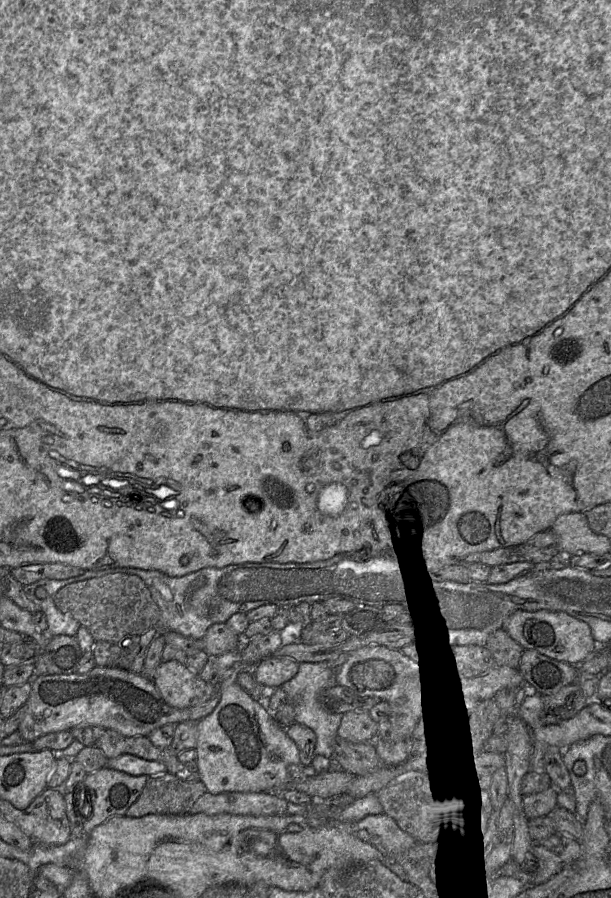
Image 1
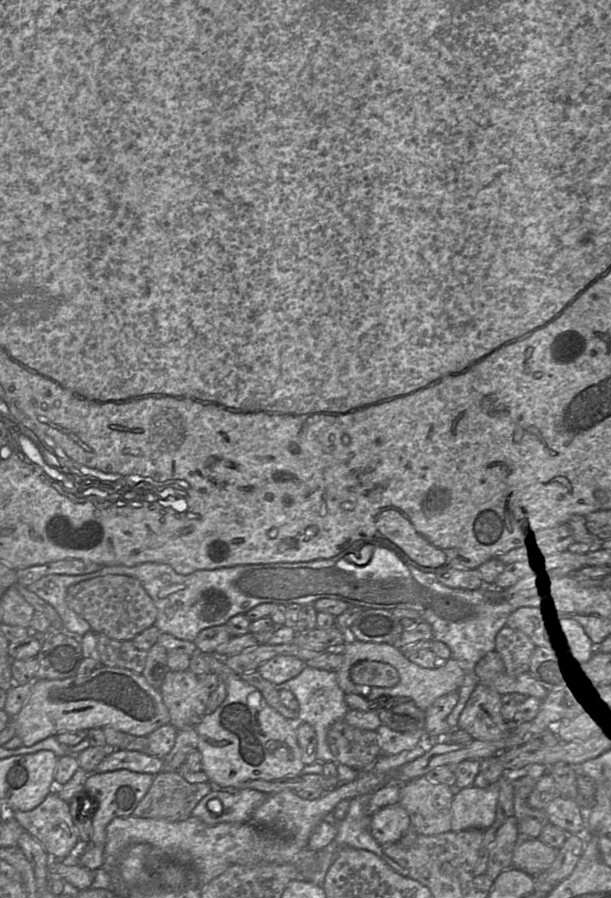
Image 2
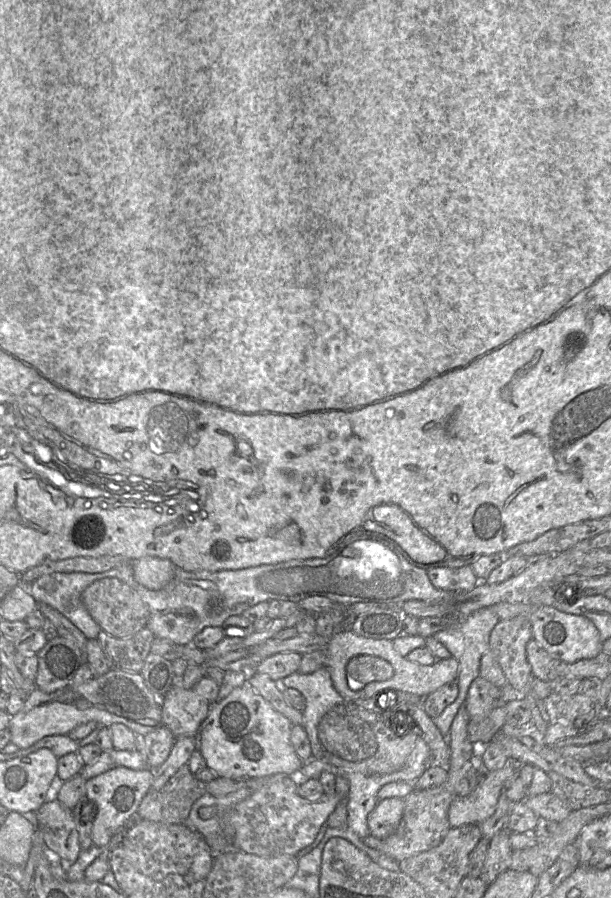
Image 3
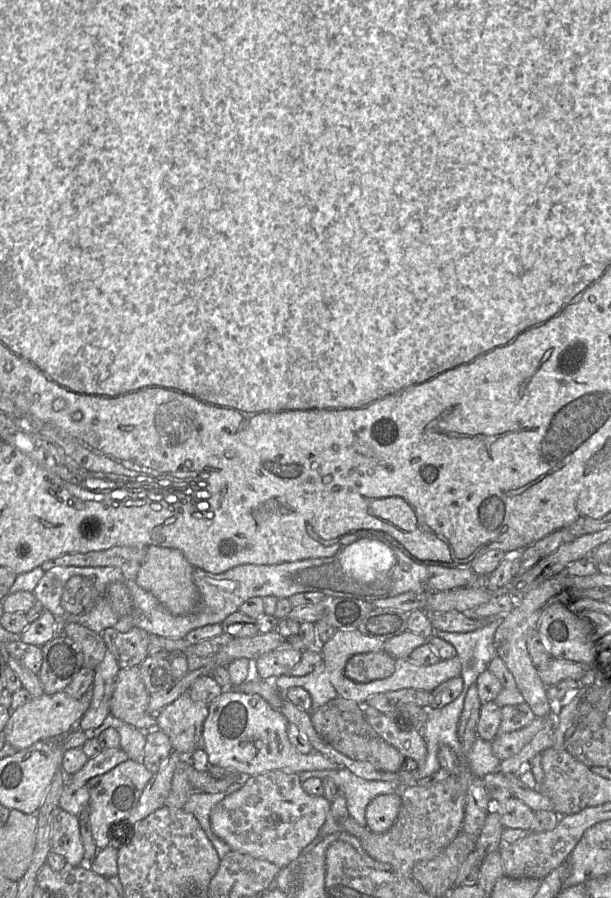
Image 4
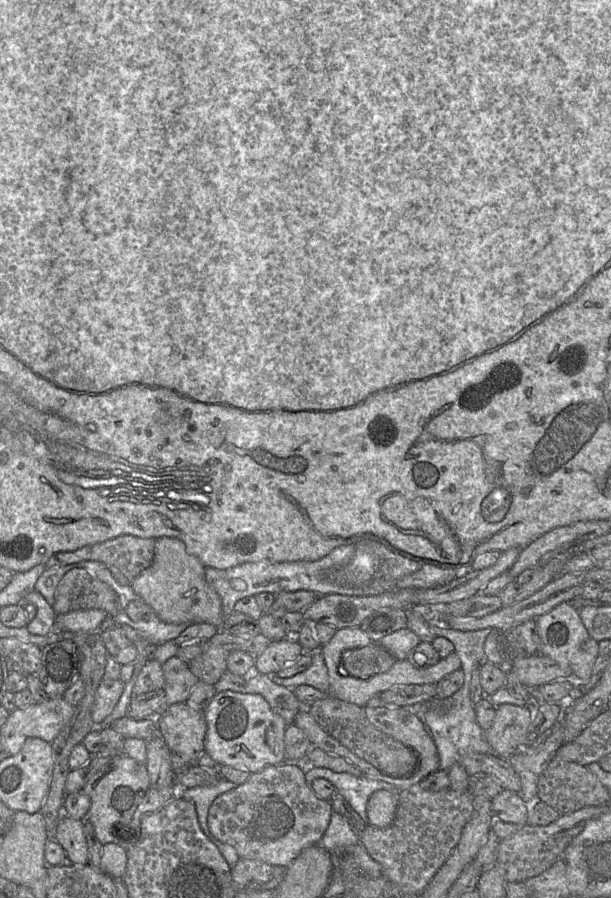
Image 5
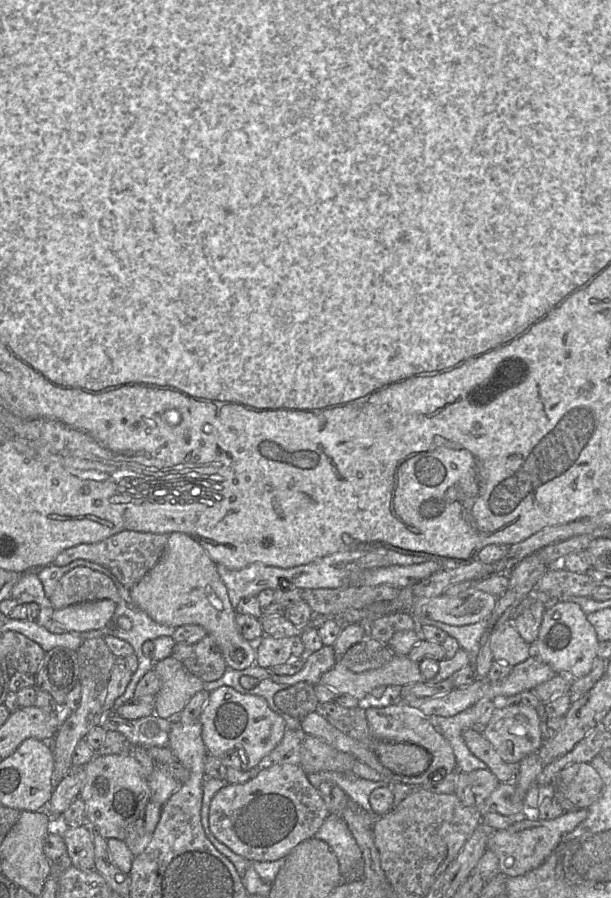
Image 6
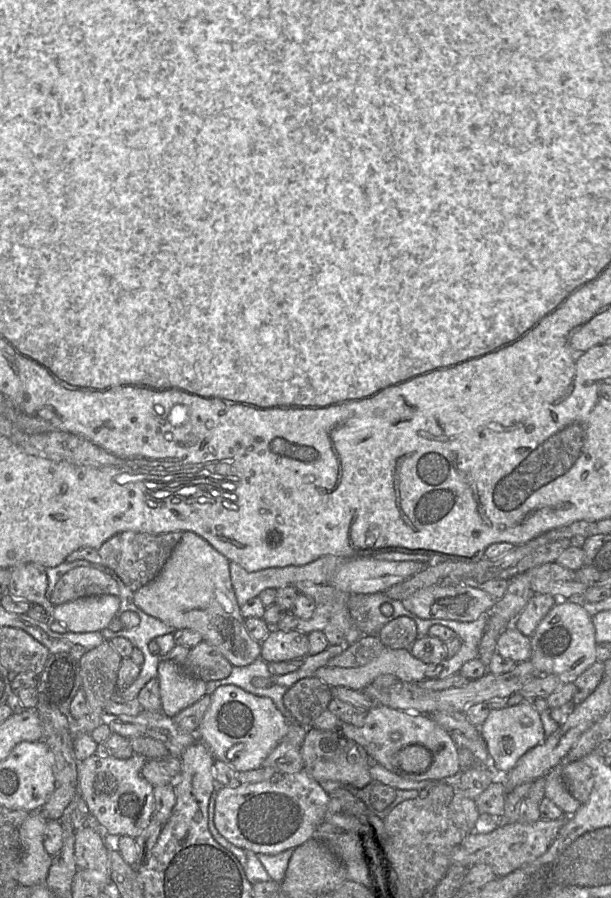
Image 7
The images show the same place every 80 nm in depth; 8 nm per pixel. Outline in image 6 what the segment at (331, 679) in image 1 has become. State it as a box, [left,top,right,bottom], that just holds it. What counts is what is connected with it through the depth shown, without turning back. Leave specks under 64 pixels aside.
[271,646,336,686]

